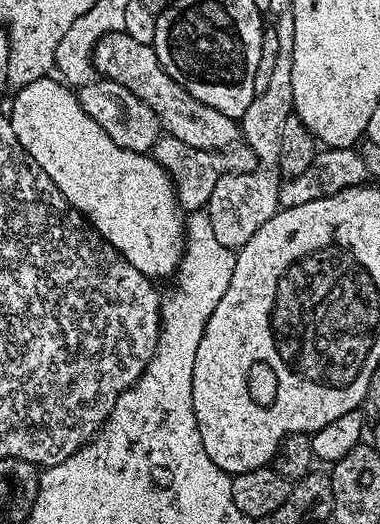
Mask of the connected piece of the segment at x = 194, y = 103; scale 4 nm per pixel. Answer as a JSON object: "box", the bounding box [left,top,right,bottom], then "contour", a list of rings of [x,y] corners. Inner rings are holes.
{"box":[94,30,240,153],"contour":[[[122,30],[114,31],[108,35],[102,35],[97,41],[94,59],[96,72],[102,78],[117,81],[117,85],[125,85],[125,89],[129,89],[129,93],[133,93],[133,97],[139,98],[156,114],[156,117],[159,118],[160,128],[166,134],[177,137],[177,141],[185,141],[185,145],[193,145],[195,149],[205,149],[216,153],[226,152],[228,150],[226,147],[240,142],[240,124],[225,113],[217,113],[217,109],[213,109],[213,105],[205,105],[205,101],[197,101],[197,97],[193,97],[193,93],[186,91],[181,85],[177,85],[173,81],[173,77],[169,77],[169,73],[165,73],[161,61],[157,61],[154,46],[141,45],[137,41],[133,41],[133,37],[129,37]]]}

